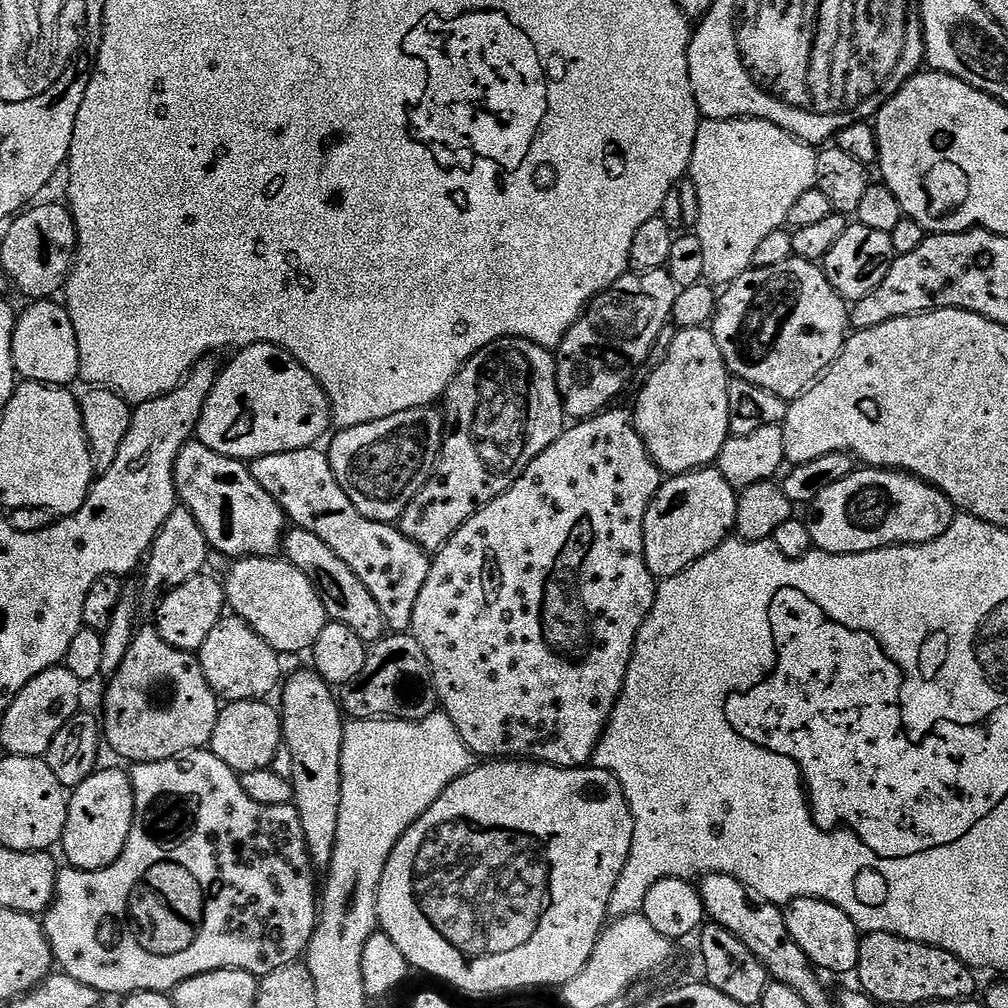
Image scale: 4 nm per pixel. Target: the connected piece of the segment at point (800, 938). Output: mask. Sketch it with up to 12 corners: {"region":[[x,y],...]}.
{"region":[[794,900],[784,921],[821,973],[855,973],[862,936],[824,900]]}

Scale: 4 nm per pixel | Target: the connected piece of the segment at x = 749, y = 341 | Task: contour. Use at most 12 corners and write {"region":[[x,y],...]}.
{"region":[[796,258],[723,289],[710,331],[735,379],[784,402],[831,369],[849,305]]}

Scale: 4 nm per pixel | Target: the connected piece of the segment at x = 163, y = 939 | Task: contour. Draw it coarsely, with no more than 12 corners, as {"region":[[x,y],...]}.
{"region":[[210,750],[131,769],[103,872],[59,869],[59,971],[265,978],[318,919],[295,803]]}

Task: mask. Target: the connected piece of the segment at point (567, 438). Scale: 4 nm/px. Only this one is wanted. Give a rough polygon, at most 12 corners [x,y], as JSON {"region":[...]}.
{"region":[[569,427],[435,553],[410,634],[477,757],[583,768],[662,473]]}

